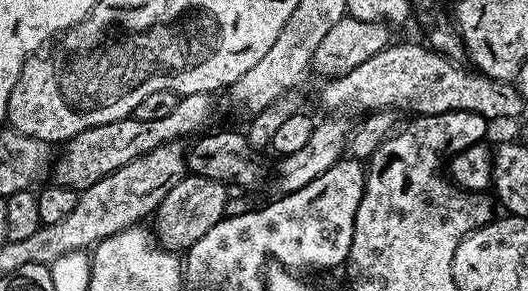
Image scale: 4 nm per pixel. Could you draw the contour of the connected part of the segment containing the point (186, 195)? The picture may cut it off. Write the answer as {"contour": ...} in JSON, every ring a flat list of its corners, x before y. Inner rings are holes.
{"contour":[[187,174,165,195,154,214,155,238,168,251,182,253,190,249,191,245,204,237,209,229,225,218,227,214,230,194,229,188,214,178,200,177]]}

